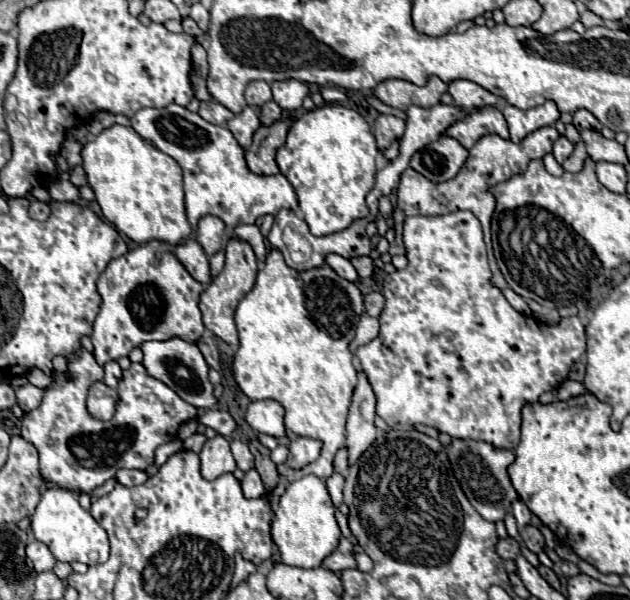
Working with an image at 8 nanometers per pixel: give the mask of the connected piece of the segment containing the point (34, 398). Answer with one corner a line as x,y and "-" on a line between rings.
28,383
16,390
17,403
25,413
29,412
41,404
43,394
42,389

